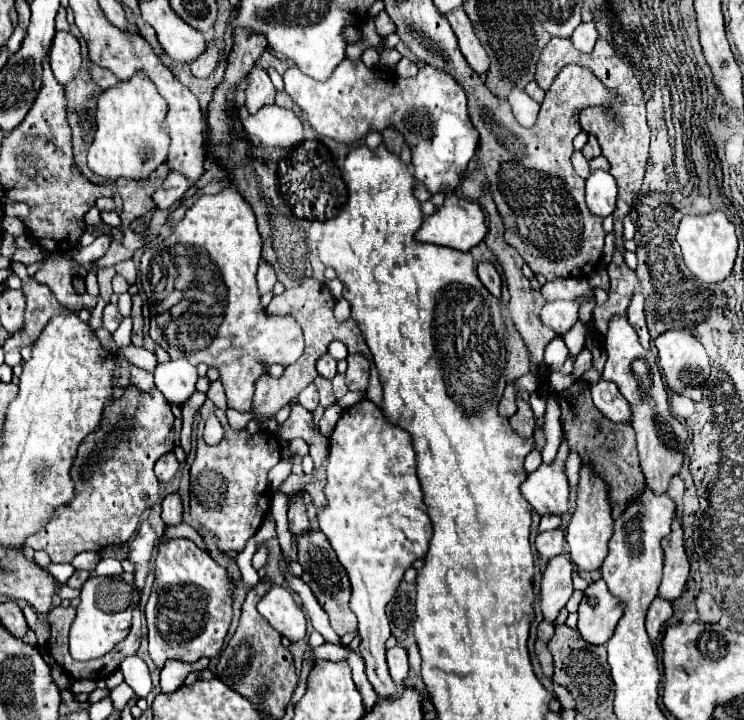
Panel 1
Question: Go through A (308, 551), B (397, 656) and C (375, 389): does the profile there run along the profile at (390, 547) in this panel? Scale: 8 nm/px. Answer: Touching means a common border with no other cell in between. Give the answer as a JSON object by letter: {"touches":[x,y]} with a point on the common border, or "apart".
{"A":{"touches":[346,574]},"B":{"touches":[388,670]},"C":{"touches":[374,402]}}

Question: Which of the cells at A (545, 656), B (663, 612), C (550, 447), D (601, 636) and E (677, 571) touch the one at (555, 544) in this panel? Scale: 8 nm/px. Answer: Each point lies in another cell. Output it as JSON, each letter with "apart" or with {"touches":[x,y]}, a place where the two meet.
{"A":"apart","B":"apart","C":"apart","D":"apart","E":"apart"}

